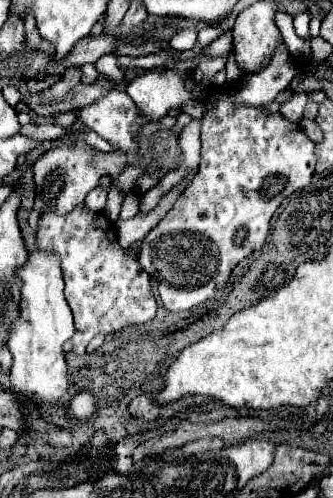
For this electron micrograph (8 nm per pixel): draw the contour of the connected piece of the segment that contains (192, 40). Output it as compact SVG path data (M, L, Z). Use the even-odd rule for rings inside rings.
M181 29L173 35L169 45L175 51L185 51L185 49L193 49L195 43L197 43L197 29Z

